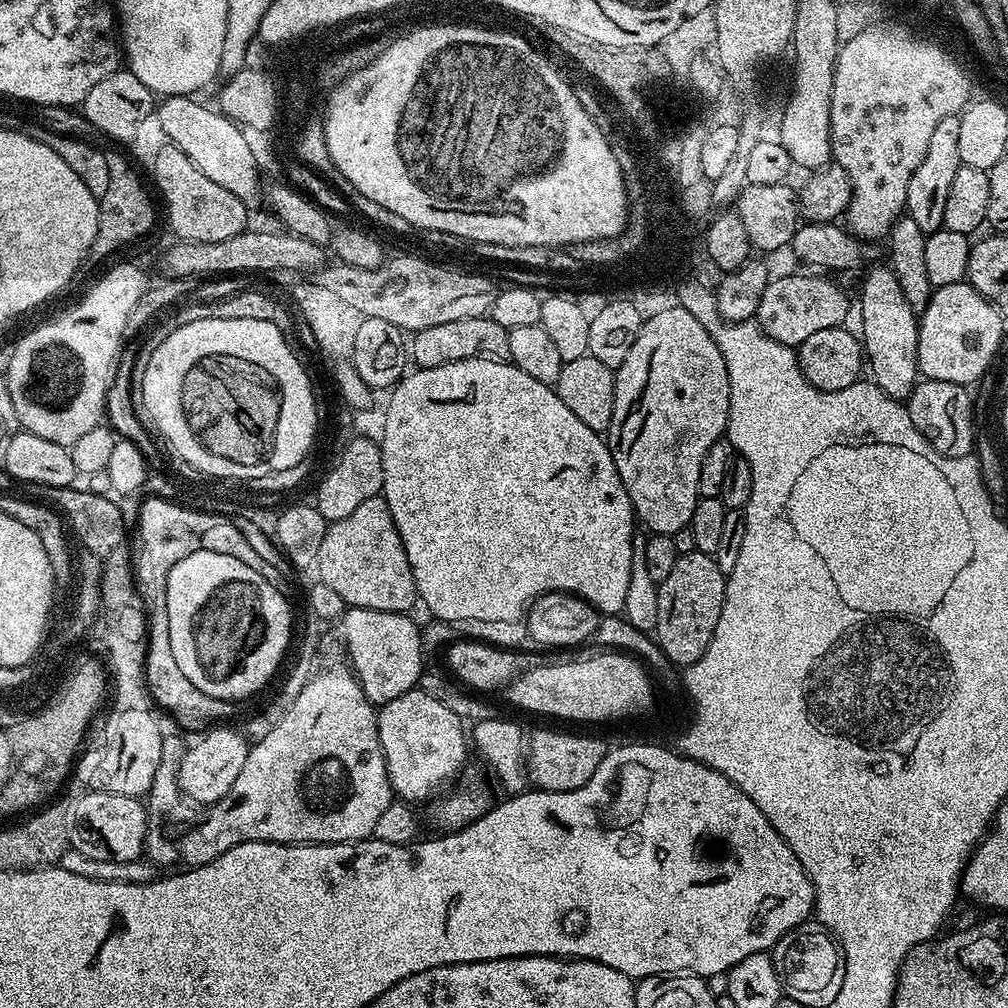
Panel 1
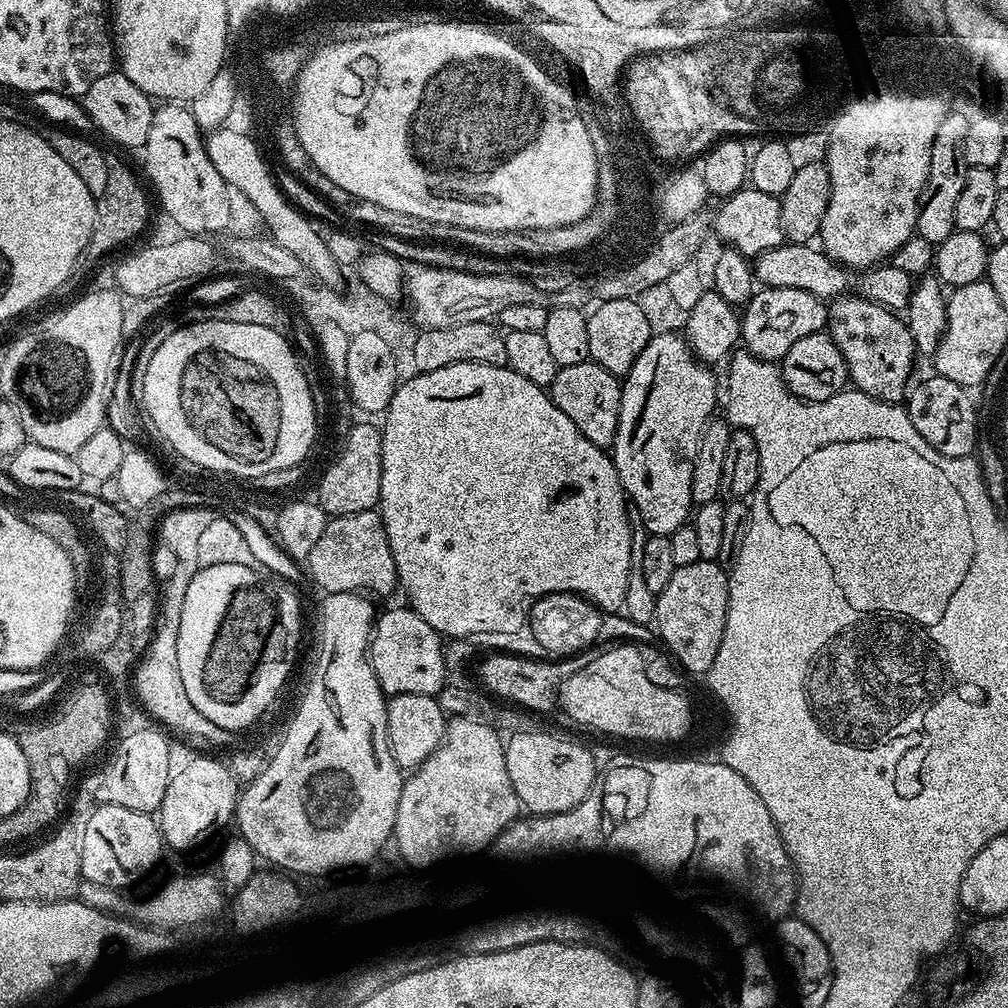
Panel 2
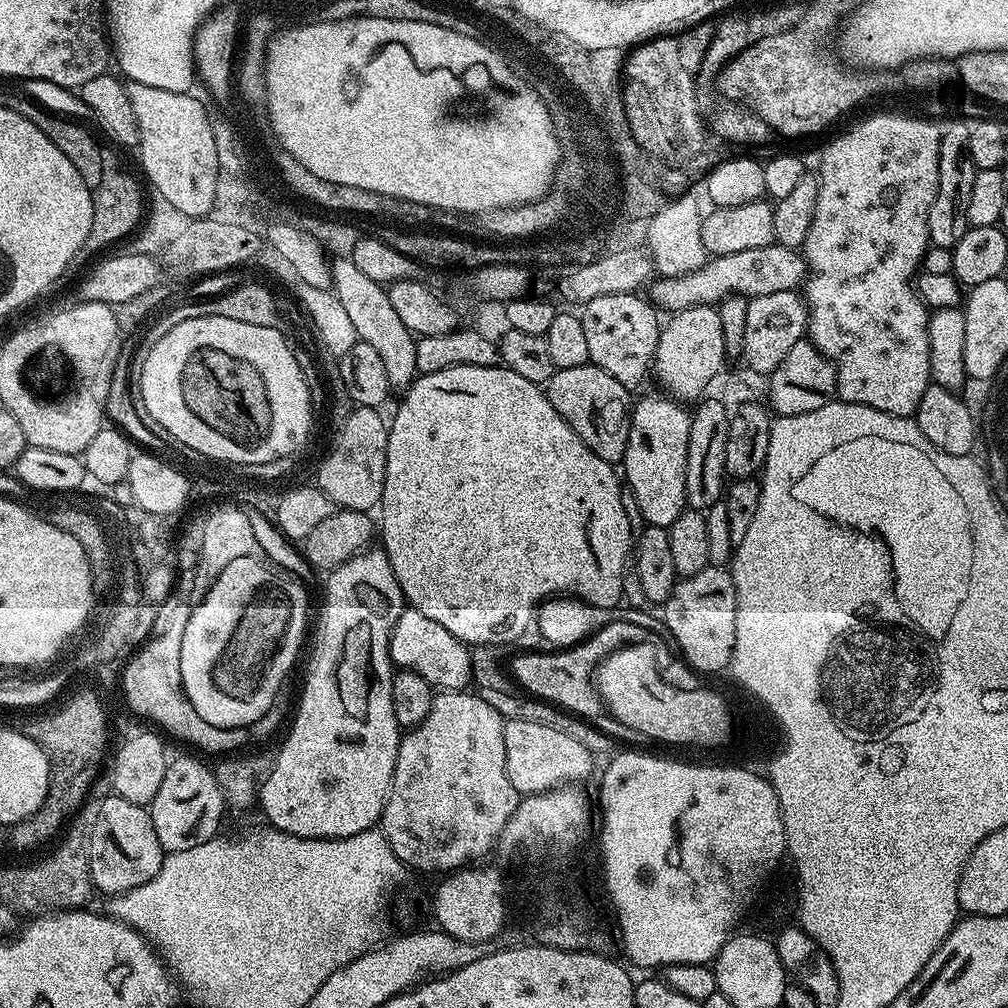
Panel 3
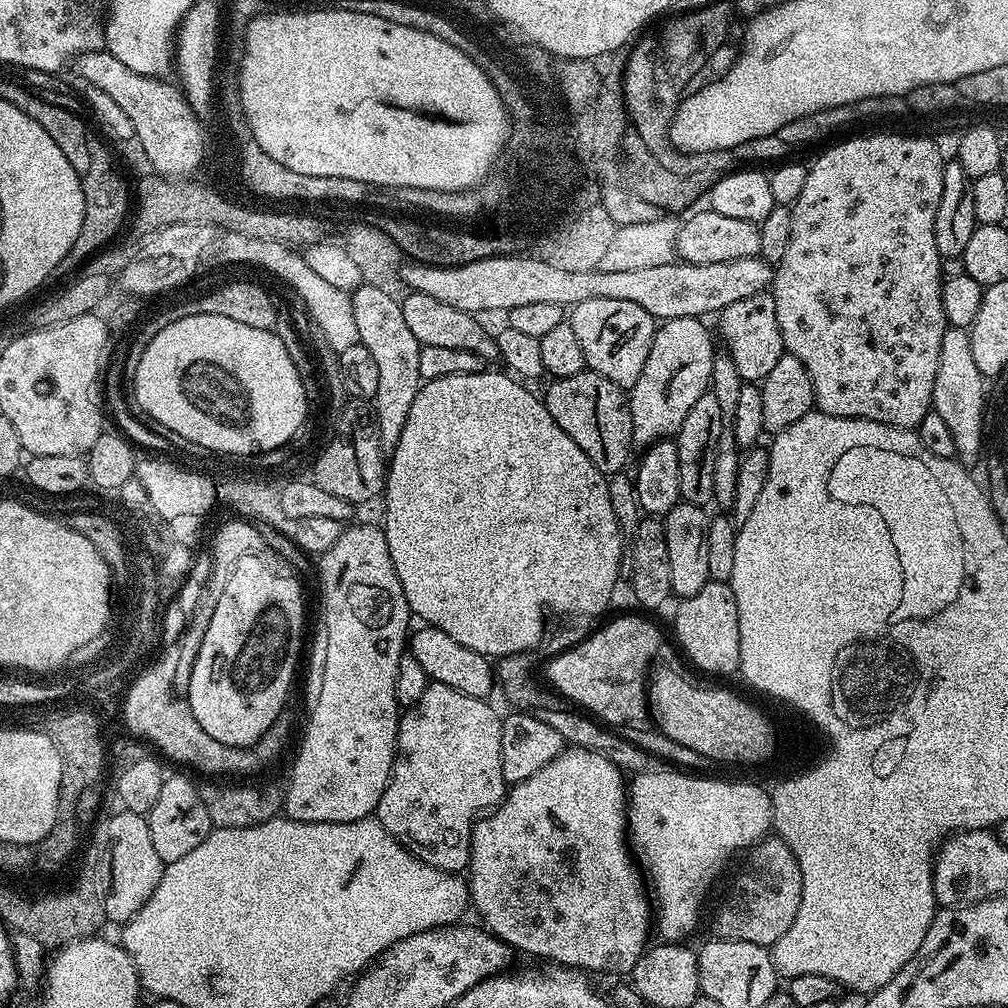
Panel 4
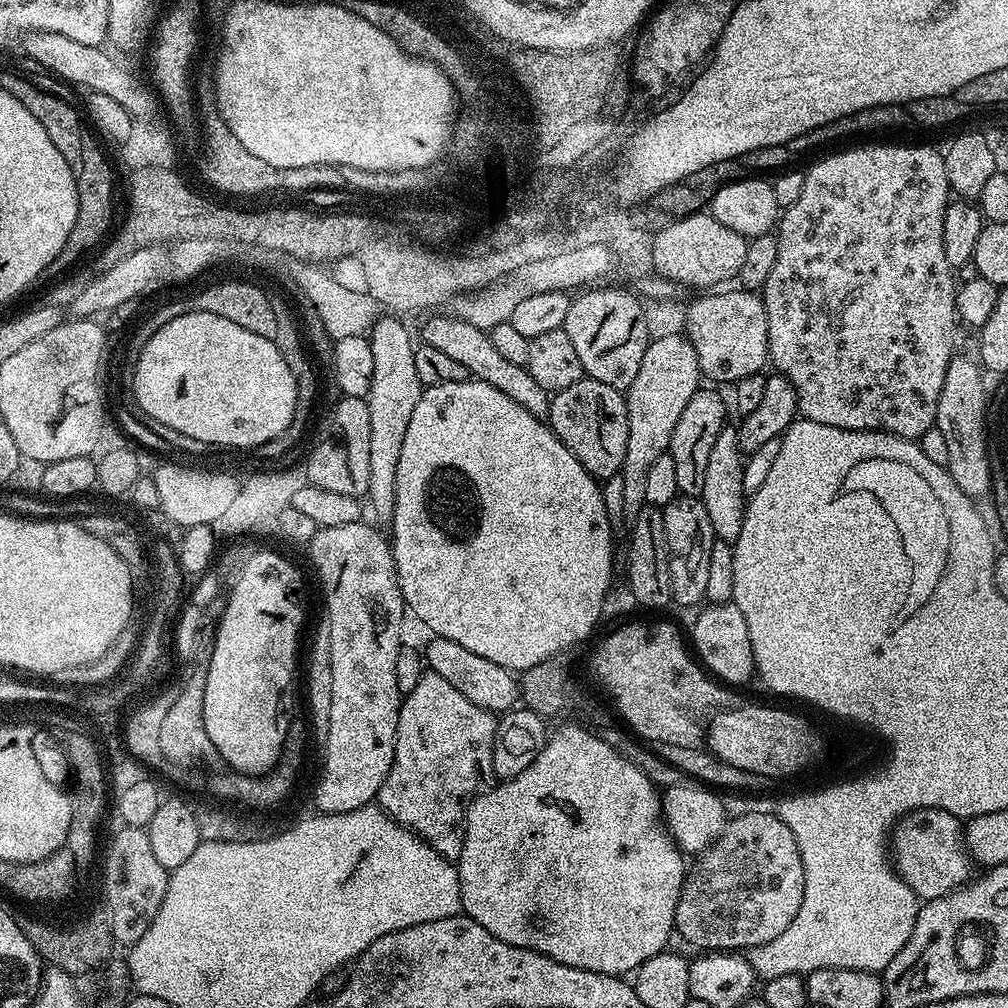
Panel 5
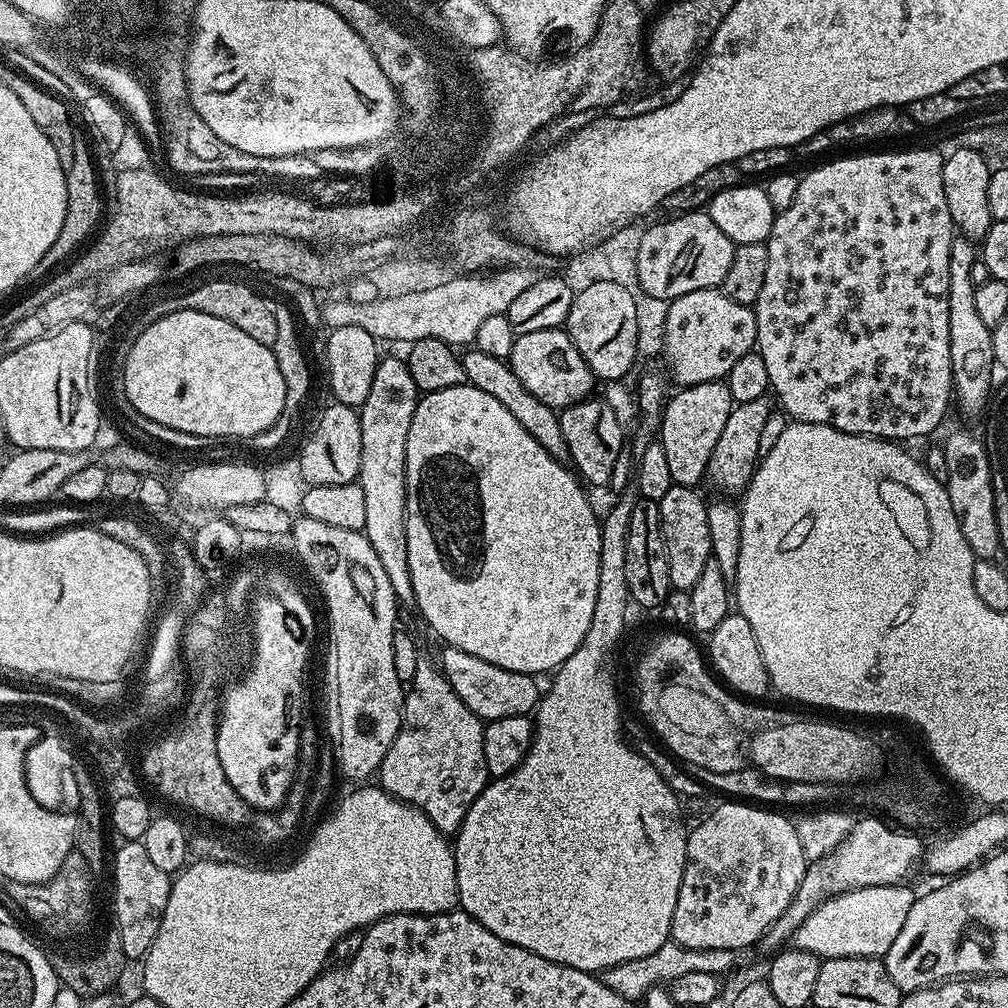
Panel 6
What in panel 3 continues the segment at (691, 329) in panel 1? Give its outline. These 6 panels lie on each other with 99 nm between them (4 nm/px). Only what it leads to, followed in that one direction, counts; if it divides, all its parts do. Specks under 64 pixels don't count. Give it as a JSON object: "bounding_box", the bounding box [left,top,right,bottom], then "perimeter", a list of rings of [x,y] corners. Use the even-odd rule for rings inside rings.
{"bounding_box":[622,394,692,528],"perimeter":[[[667,394],[659,395],[644,396],[635,401],[622,461],[622,476],[631,499],[632,496],[636,499],[636,508],[644,519],[643,523],[668,528],[686,507],[686,454],[692,417],[681,401]]]}

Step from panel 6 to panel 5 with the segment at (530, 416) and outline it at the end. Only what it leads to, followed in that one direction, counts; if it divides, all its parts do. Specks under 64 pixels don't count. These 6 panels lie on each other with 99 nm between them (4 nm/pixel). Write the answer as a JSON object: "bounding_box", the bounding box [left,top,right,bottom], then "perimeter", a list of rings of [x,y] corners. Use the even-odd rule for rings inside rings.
{"bounding_box":[419,314,550,418],"perimeter":[[[453,314],[447,316],[432,316],[420,328],[419,339],[425,344],[435,346],[439,352],[466,366],[469,377],[486,382],[498,390],[502,390],[508,398],[514,398],[518,406],[530,410],[530,414],[541,418],[547,417],[550,394],[528,373],[525,365],[510,362],[494,346],[491,335],[487,331],[472,326],[470,322],[462,321]]]}

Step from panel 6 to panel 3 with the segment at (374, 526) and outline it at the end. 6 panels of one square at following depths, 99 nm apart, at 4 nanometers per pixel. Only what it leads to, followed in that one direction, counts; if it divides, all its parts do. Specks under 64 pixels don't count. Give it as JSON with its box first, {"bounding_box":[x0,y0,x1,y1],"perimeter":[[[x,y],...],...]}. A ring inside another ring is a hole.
{"bounding_box":[331,258,417,390],"perimeter":[[[336,258],[331,261],[332,286],[331,291],[336,293],[338,301],[342,302],[346,315],[354,324],[357,337],[363,343],[374,346],[382,358],[382,366],[386,369],[386,382],[389,389],[407,390],[416,379],[416,363],[414,362],[414,350],[417,337],[410,330],[406,330],[402,318],[394,310],[388,297],[388,289],[385,285],[374,282],[350,258]]]}

